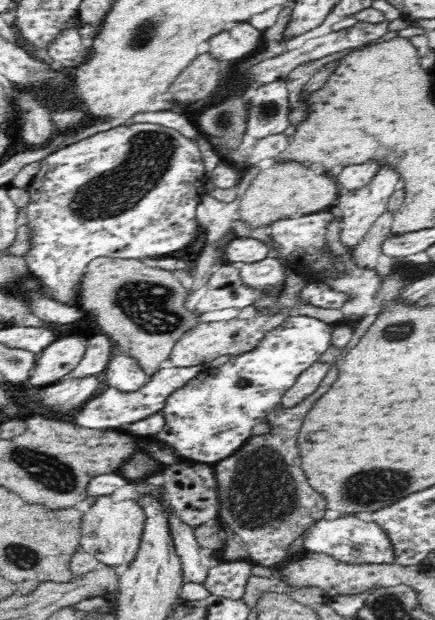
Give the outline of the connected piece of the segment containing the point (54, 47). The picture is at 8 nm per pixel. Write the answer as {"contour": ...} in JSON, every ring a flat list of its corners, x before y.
{"contour":[[71,26,63,30,48,45,47,53,56,65,59,64,65,68,74,69,81,65,89,55,90,47,83,46,77,28,77,26]]}

